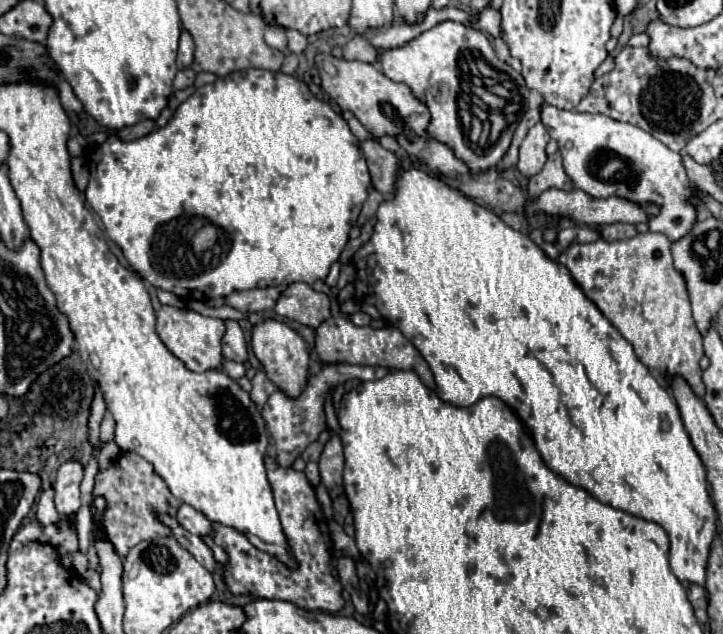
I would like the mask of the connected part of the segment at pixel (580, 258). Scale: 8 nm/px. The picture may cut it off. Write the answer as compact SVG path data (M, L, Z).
M652 232L618 242L600 238L588 246L570 244L558 256L558 262L570 270L584 294L634 346L638 360L650 372L658 372L660 378L680 376L690 384L696 396L704 398L702 370L698 366L704 356L702 334L692 318L686 280L672 264L670 246L672 242L664 234Z

